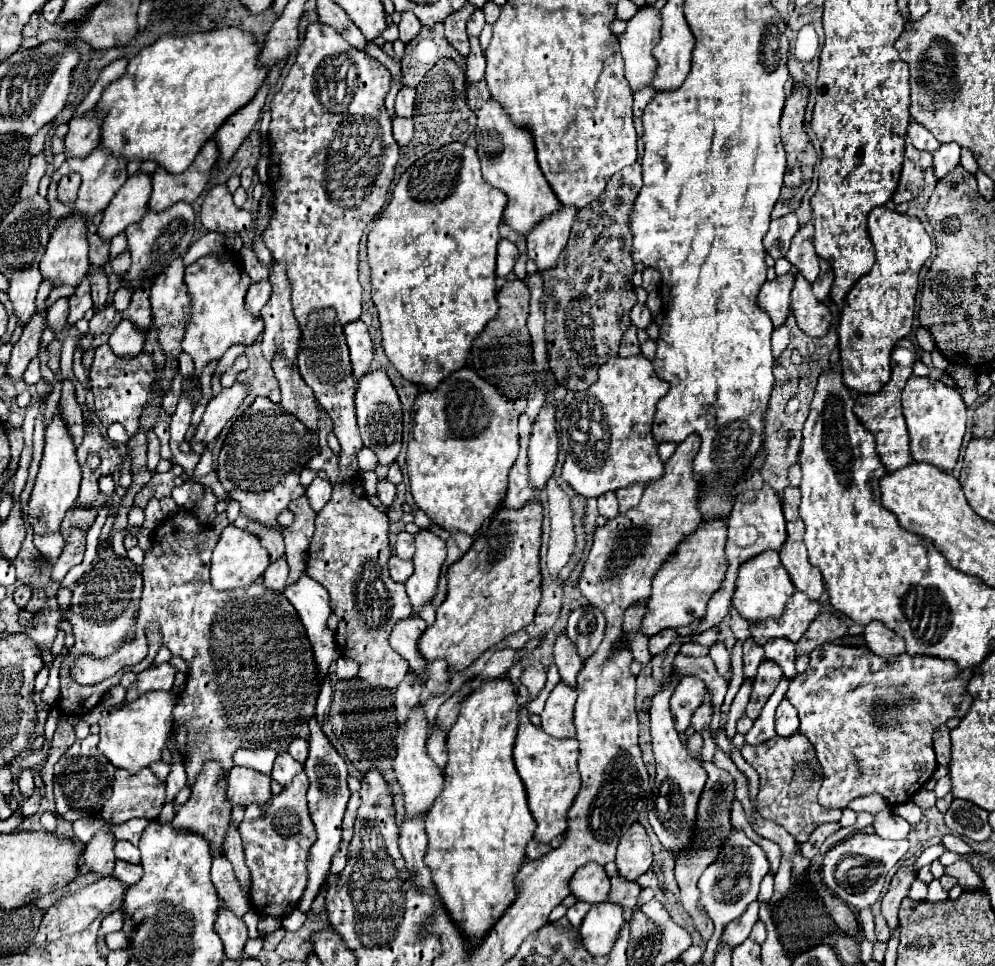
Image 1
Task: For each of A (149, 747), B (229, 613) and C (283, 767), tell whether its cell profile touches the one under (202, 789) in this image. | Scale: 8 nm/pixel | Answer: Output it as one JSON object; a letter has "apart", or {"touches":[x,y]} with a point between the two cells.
{"A":"apart","B":{"touches":[202,766]},"C":"apart"}

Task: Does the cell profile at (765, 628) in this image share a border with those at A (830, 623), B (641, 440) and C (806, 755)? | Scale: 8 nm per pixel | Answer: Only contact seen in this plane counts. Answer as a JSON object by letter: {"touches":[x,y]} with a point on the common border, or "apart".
{"A":{"touches":[808,627]},"B":"apart","C":"apart"}

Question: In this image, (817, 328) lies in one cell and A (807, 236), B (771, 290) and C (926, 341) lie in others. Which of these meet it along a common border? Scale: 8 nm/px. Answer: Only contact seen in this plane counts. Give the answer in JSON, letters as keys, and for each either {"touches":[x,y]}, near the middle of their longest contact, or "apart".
{"A":{"touches":[804,277]},"B":{"touches":[791,291]},"C":"apart"}

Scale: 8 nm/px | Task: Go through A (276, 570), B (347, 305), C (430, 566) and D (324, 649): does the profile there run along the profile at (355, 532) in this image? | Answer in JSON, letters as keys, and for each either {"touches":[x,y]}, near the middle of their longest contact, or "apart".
{"A":"apart","B":"apart","C":{"touches":[408,598]},"D":{"touches":[324,588]}}

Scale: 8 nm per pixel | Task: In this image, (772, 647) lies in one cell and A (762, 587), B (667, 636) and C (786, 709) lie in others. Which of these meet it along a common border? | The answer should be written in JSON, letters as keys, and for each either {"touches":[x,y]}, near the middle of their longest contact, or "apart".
{"A":"apart","B":"apart","C":"apart"}

